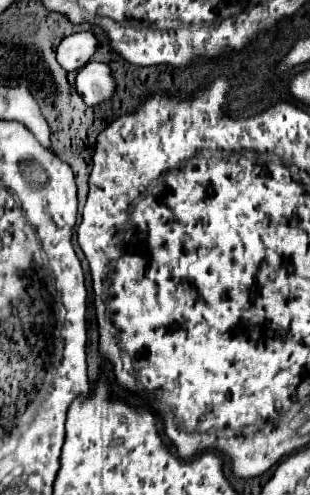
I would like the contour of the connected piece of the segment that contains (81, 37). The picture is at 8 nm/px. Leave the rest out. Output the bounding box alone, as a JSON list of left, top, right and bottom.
[57,32,99,72]

